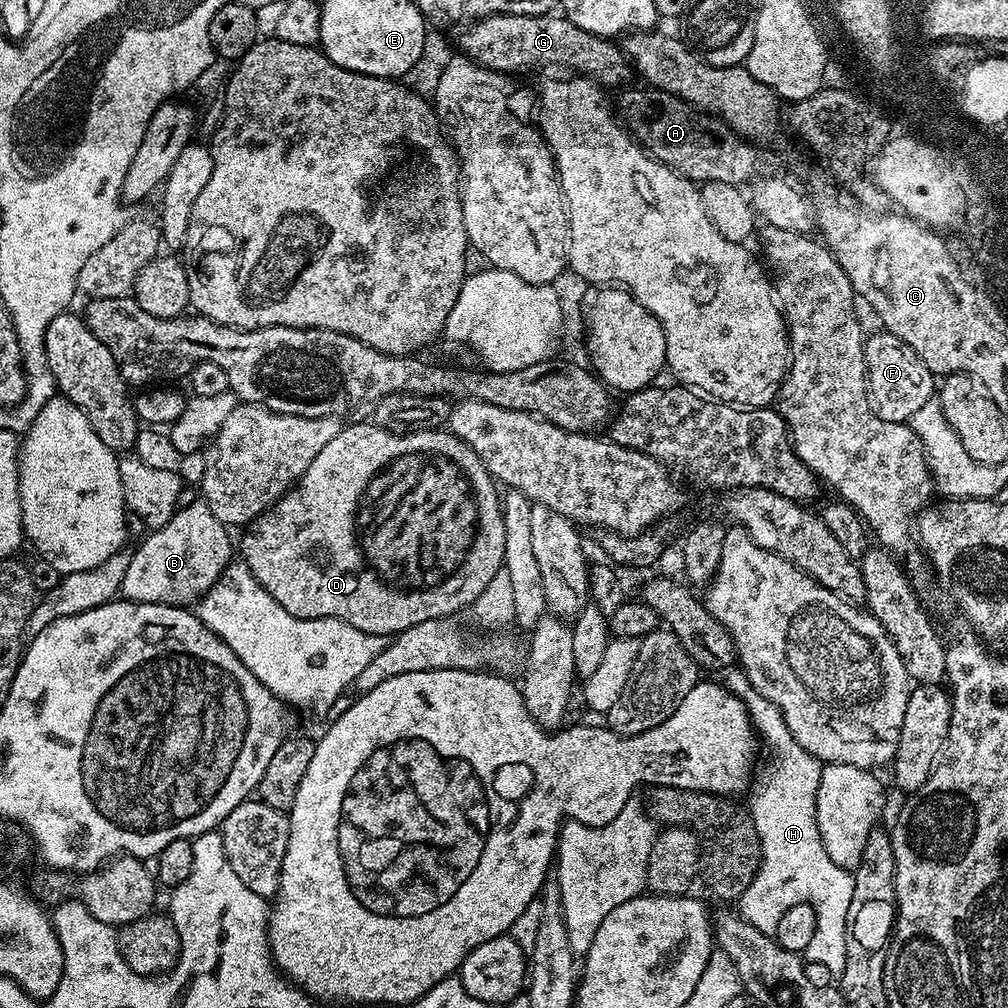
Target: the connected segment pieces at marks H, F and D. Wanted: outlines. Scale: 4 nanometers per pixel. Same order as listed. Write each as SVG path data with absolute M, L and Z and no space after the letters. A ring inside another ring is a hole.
M731 666L723 669L722 676L724 687L744 704L757 737L772 755L768 769L761 776L759 773L750 788L750 815L760 839L760 868L740 895L739 915L758 930L772 934L778 918L782 918L790 906L810 904L816 911L816 929L810 946L802 953L803 959L813 960L832 978L839 978L846 966L846 910L850 910L850 898L854 898L854 878L849 869L833 862L830 854L826 854L826 846L822 846L816 813L816 768L822 762L797 744L782 711L751 685L743 670Z
M877 330L873 336L865 339L864 370L869 401L878 418L886 422L902 424L911 421L915 411L934 396L934 374L926 362L922 362L922 358L918 358L918 354L914 354L914 350L902 342L902 338L889 332Z
M352 422L341 427L340 432L334 434L332 441L320 451L318 458L310 462L299 484L289 488L267 512L262 513L257 520L253 520L243 529L244 537L238 540L239 555L240 552L244 555L241 556L242 562L248 567L250 574L258 578L266 594L270 594L270 598L274 598L274 602L278 602L278 606L286 610L286 614L294 614L294 618L303 620L321 620L330 617L346 622L350 626L358 626L358 630L366 630L366 634L378 634L391 638L402 630L410 630L410 626L418 626L418 622L455 617L455 612L460 612L463 608L465 611L478 598L478 594L482 594L482 590L490 586L490 578L494 578L494 574L504 567L503 551L506 547L504 510L501 493L499 491L496 493L497 481L493 480L492 475L488 473L478 454L474 454L474 450L470 450L470 446L466 446L466 442L459 440L453 432L447 430L439 432L436 428L426 427L421 427L419 430L388 431L373 422ZM382 464L384 464L384 548L380 548L380 572L376 572L376 568L368 568L368 564L360 560L360 544L352 540L352 510L360 489L367 484L372 472ZM408 488L416 488L416 524L412 524L412 540L416 540L416 544L412 544L412 568L396 568L396 564L400 564L400 548L404 548L404 536L408 536L408 524L400 524L400 520L404 520L404 508L400 508L400 504L404 504L404 496L408 496Z

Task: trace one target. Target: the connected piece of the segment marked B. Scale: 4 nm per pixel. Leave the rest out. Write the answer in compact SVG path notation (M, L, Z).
M196 498L193 504L185 503L177 507L175 514L166 522L166 526L153 528L148 537L141 542L128 557L126 578L122 578L120 596L139 604L175 604L192 606L200 601L218 582L218 578L234 560L234 540L228 537L229 525L214 518L214 510L203 499Z

